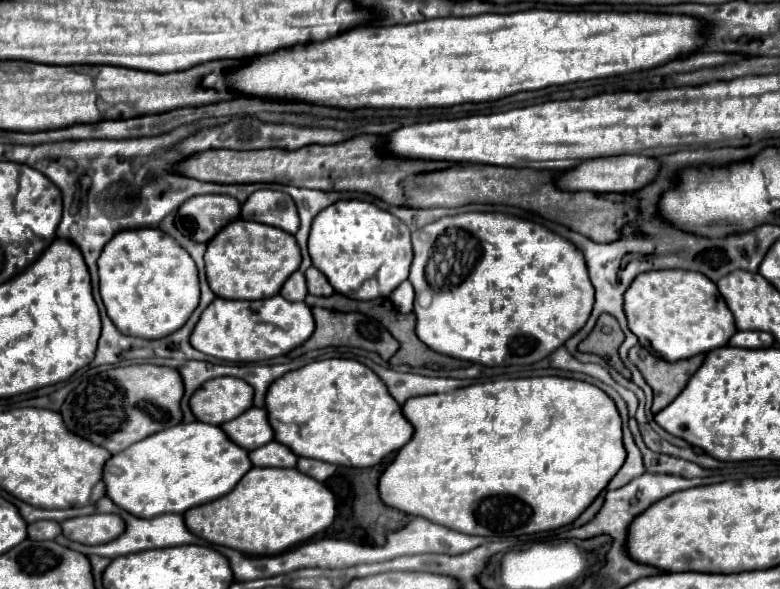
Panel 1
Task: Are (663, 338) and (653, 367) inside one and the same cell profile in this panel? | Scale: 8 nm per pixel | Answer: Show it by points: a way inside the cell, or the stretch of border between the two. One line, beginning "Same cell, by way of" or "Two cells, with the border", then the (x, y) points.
Two cells, with the border (639, 343), (658, 358), (663, 358), (670, 362), (690, 359), (692, 356), (697, 356), (701, 353), (706, 354)

